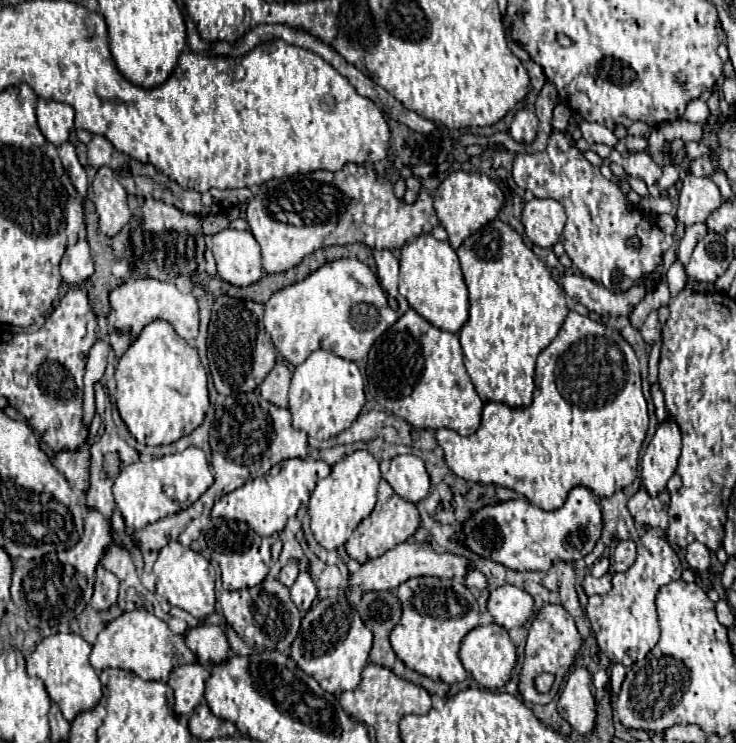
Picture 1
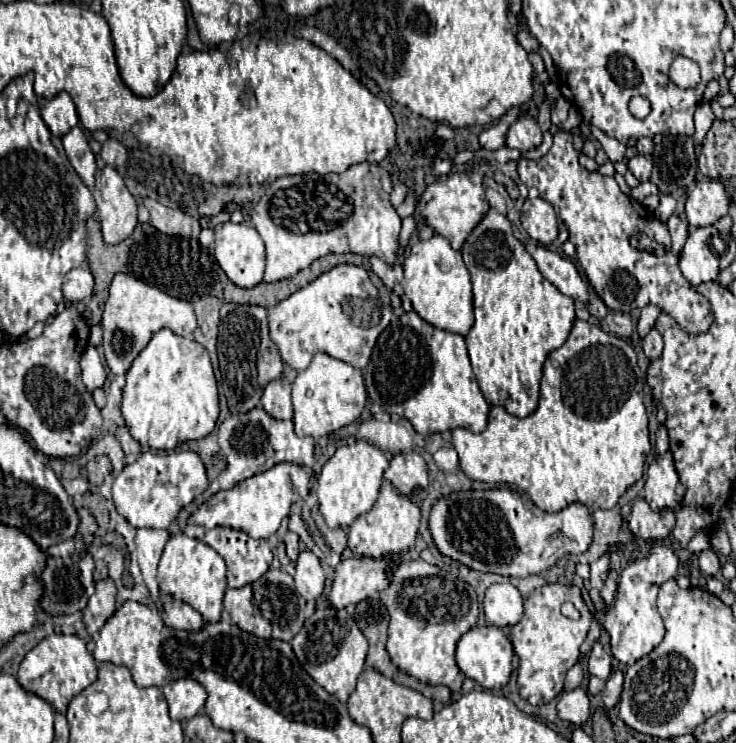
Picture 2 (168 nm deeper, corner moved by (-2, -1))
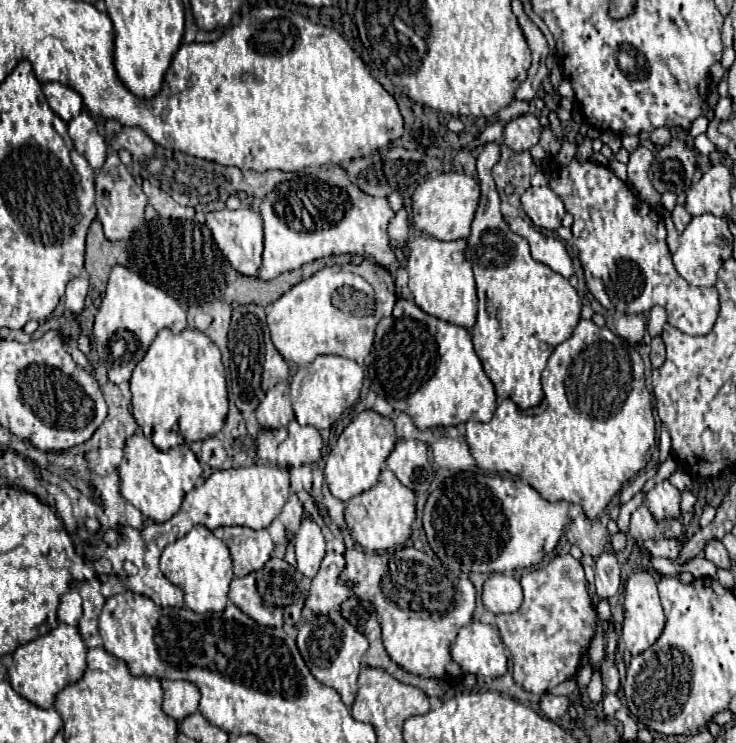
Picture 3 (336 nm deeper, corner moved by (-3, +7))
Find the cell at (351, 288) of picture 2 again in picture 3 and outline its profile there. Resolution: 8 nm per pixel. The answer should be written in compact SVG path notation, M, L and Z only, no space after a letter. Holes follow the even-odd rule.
M364 260L360 265L348 263L324 267L272 303L268 313L268 329L272 343L286 361L306 367L314 361L314 357L326 353L354 359L360 365L364 363L372 349L374 329L384 315L372 287L378 275L372 265L378 264ZM368 263L370 271L366 267Z

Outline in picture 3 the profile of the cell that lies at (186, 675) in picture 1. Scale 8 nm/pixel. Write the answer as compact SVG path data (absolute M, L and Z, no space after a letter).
M162 681L164 689L164 713L174 717L176 721L182 721L184 717L198 711L200 703L200 691L192 681Z

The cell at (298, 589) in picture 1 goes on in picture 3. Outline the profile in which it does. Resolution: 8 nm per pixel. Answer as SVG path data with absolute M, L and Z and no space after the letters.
M304 519L298 533L296 533L296 569L306 575L308 579L314 579L320 563L324 559L324 535L320 527L312 519Z

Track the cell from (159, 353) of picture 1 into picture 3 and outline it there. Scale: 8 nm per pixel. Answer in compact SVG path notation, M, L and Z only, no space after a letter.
M162 329L148 347L142 361L136 365L130 377L130 391L132 391L132 415L140 425L142 433L148 439L152 439L152 443L158 449L170 449L184 443L190 445L194 441L204 441L216 435L222 429L224 417L228 413L228 391L220 351L204 333L196 329L184 329L178 335L174 335L170 329Z

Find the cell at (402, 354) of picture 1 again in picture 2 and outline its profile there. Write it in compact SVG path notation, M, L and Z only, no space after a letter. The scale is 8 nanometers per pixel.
M415 311L403 313L393 325L389 325L377 339L373 355L371 355L371 375L375 389L381 395L381 405L383 409L393 415L405 417L417 433L429 435L429 433L443 433L443 431L453 431L457 427L469 429L473 433L481 433L487 427L487 415L489 415L489 403L485 401L473 369L471 361L467 357L467 347L465 339L457 333L441 331L427 321L423 321Z

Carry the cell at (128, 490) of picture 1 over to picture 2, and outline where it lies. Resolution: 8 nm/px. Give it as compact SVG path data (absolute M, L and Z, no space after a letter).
M181 451L181 453L141 453L137 461L125 465L119 477L113 483L113 503L117 513L123 515L133 527L153 527L167 529L179 509L189 505L199 493L207 489L209 481L205 475L205 467L197 453Z

